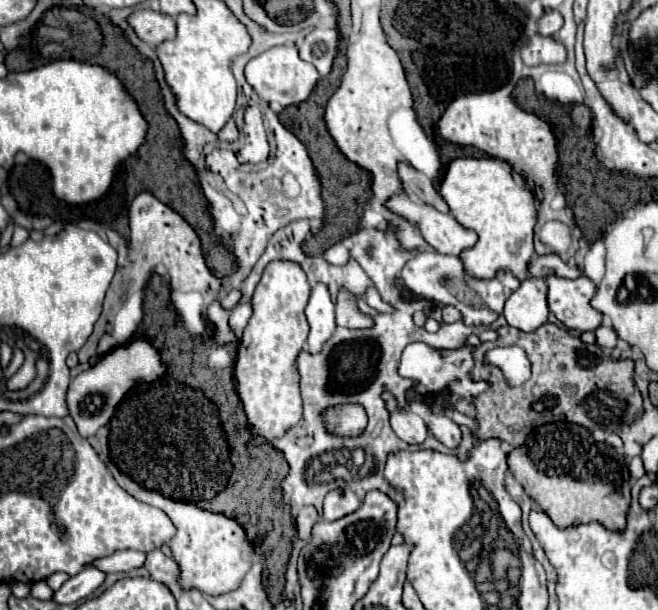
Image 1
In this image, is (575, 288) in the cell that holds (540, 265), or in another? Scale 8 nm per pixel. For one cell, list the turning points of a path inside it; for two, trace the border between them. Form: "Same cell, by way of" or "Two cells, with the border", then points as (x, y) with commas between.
Two cells, with the border (545, 279), (550, 275), (556, 275), (556, 277), (565, 277), (568, 279), (577, 279), (578, 277), (581, 277), (583, 274)

